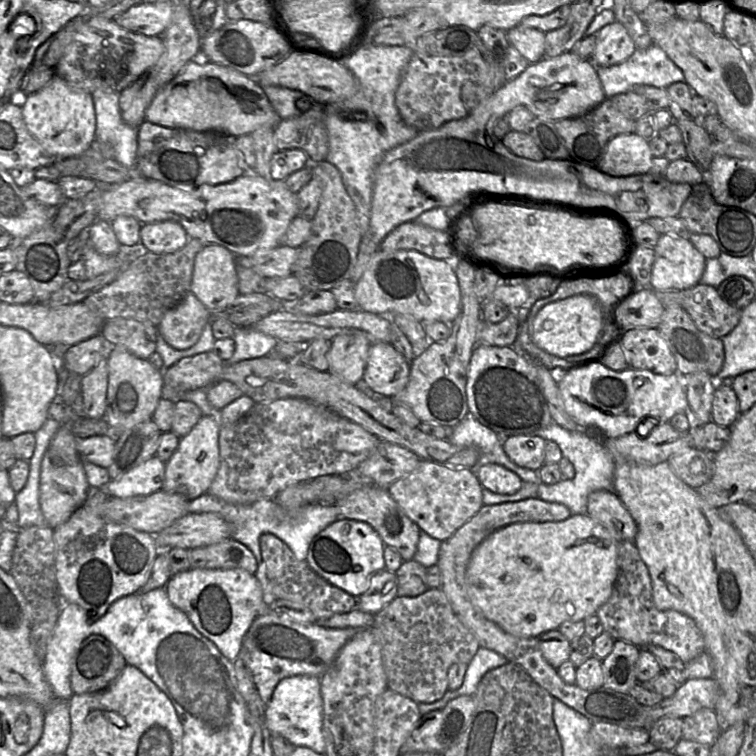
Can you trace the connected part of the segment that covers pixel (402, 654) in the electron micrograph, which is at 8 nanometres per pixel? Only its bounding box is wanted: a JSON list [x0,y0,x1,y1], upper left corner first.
[373,588,480,703]

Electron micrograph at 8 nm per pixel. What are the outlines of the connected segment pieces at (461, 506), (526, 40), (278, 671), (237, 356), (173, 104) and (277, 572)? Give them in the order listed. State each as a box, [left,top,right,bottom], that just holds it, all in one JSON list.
[[388,460,484,541],[507,24,545,64],[243,610,363,704],[225,326,277,364],[145,58,282,139],[260,533,358,620]]

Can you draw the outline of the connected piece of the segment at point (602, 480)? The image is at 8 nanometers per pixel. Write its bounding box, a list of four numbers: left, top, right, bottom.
[531,422,615,514]

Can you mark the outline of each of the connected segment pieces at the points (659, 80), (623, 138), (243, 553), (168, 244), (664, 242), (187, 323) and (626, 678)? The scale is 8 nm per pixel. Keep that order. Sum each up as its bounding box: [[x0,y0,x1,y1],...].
[[597,43,685,97],[600,131,652,177],[188,537,257,574],[140,220,189,254],[650,235,706,290],[156,293,213,350],[602,640,640,693]]

